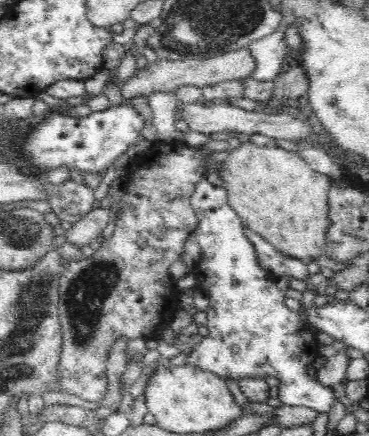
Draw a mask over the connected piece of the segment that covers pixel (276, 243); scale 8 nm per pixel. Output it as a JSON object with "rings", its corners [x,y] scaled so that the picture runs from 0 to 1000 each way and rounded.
{"rings":[[[656,326],[645,342],[621,342],[618,360],[591,383],[599,411],[610,417],[615,456],[629,479],[653,500],[653,511],[705,544],[721,546],[753,576],[824,599],[829,608],[856,589],[883,587],[889,576],[889,534],[897,505],[892,498],[892,440],[897,411],[840,385],[832,369],[805,351],[772,346],[732,330],[699,337],[686,326]]]}

